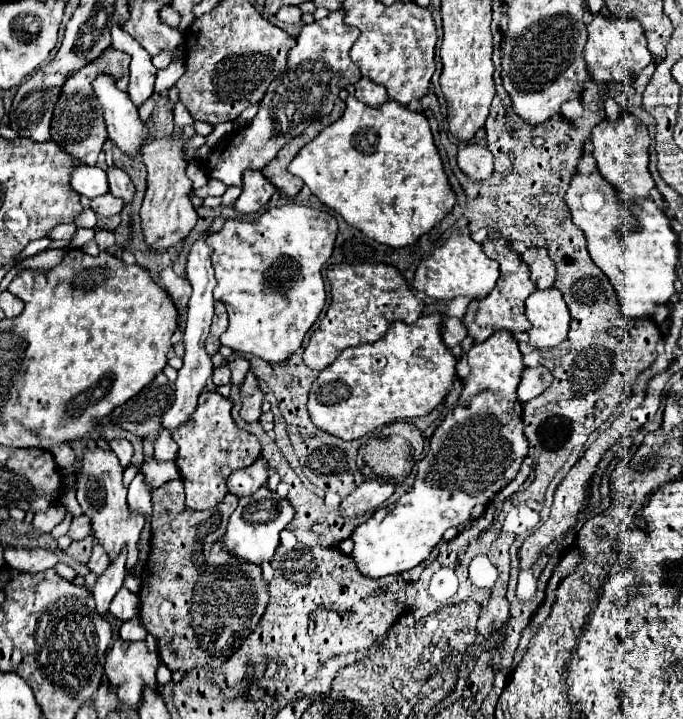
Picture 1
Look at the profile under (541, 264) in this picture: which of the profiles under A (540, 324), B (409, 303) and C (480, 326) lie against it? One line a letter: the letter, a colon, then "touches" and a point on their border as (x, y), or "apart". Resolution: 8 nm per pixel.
A: touches (545, 288)
B: apart
C: touches (528, 270)

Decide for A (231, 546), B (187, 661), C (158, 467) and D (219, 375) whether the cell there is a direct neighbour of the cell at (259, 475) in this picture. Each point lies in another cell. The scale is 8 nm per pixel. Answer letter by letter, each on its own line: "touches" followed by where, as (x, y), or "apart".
A: touches (252, 493)
B: touches (233, 494)
C: apart
D: apart

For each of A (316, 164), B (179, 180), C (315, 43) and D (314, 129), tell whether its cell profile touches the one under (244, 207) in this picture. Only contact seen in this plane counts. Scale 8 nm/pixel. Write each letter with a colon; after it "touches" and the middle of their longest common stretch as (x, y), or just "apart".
A: apart
B: apart
C: touches (247, 170)
D: touches (268, 180)

